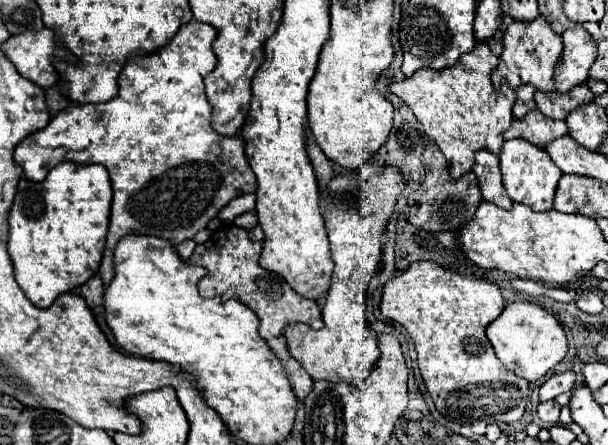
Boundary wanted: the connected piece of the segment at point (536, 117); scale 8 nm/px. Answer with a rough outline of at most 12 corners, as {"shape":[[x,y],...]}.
{"shape":[[537,108],[513,120],[505,140],[523,138],[539,148],[567,136],[563,120]]}

